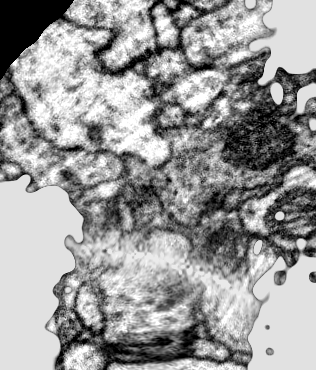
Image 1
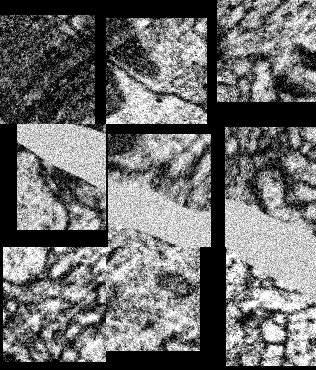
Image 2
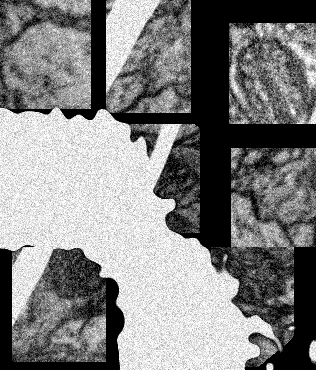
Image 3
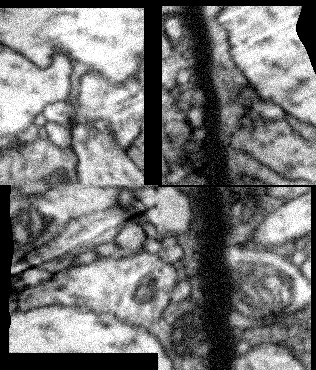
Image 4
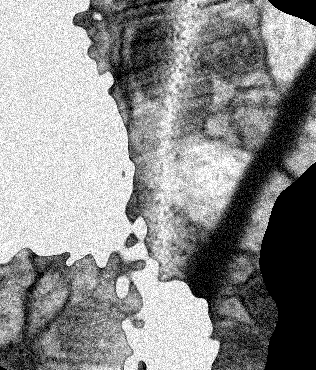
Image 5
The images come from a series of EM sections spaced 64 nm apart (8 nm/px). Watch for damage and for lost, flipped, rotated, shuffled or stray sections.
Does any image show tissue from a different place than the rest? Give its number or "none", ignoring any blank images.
2

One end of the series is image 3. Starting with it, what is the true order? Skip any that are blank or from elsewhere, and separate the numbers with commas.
3, 5, 4, 1

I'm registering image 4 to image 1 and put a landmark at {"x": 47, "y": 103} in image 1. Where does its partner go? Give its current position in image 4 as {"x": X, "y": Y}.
{"x": 55, "y": 329}

